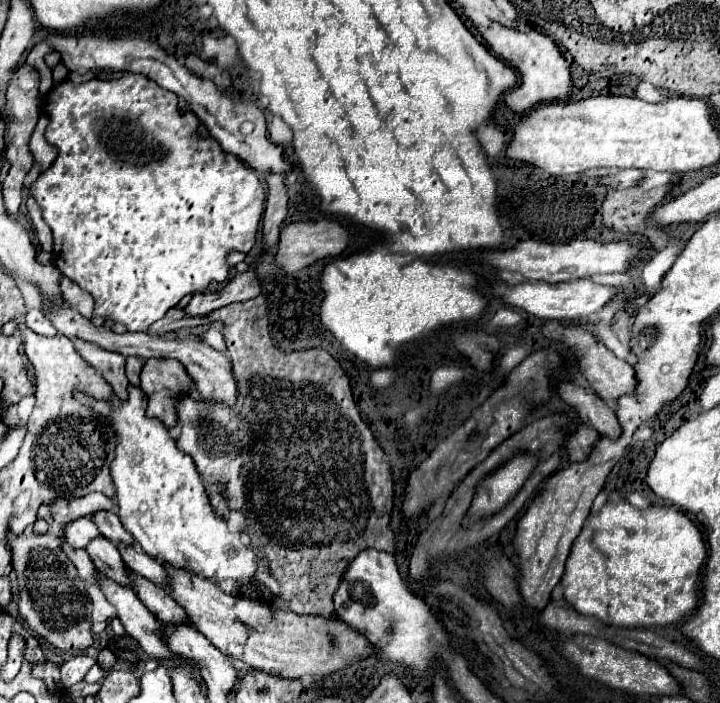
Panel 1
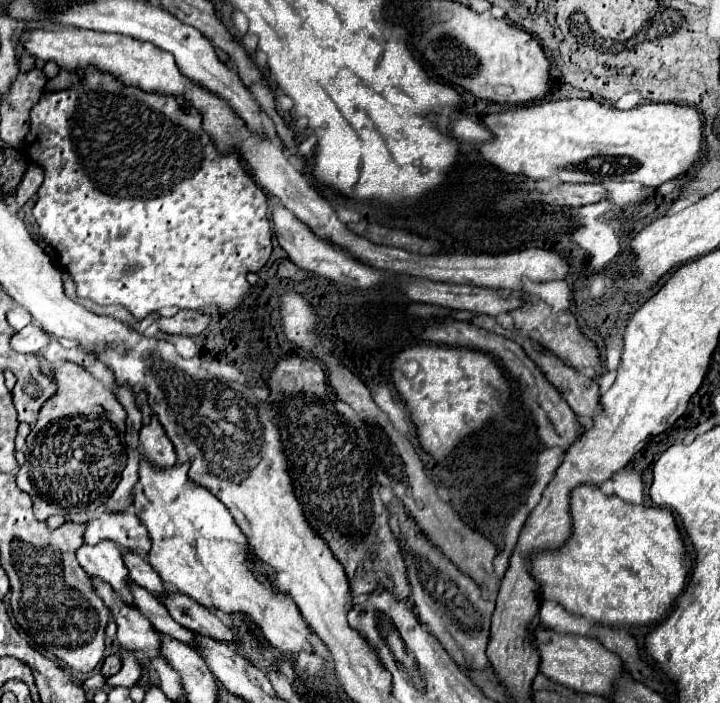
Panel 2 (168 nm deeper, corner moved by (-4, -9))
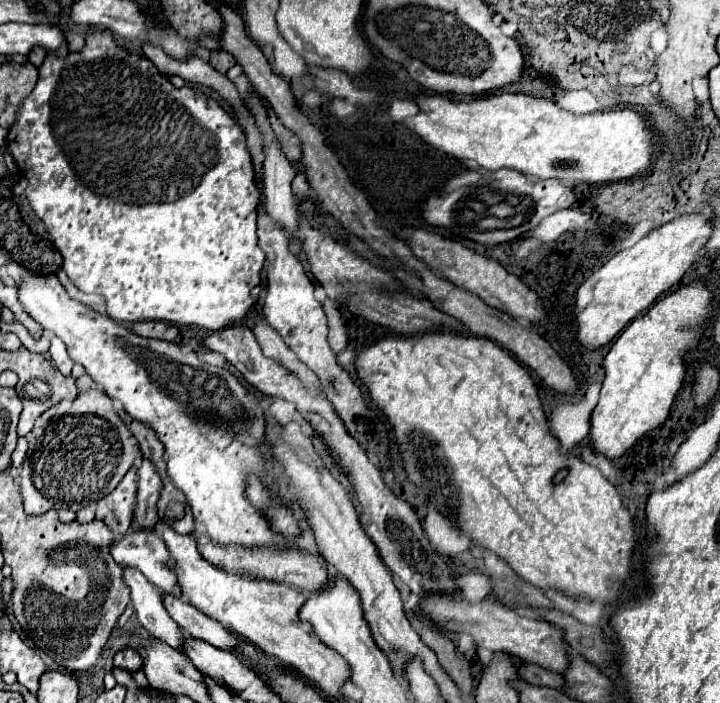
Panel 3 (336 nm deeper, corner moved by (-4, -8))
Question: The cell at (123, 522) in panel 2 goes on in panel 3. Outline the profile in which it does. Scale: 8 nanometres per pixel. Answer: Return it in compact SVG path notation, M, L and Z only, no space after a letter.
M130 530L110 544L110 554L118 564L136 566L152 584L164 592L176 590L176 574L166 570L162 562L168 558L168 548L154 530Z

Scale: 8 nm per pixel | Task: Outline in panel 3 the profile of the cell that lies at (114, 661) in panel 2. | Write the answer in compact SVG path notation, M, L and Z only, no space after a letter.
M122 650L114 656L114 666L128 672L136 672L142 668L142 658L134 650Z

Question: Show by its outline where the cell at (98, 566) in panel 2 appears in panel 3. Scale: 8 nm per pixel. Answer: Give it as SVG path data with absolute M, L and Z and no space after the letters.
M122 566L122 580L130 588L130 600L134 612L140 624L148 630L148 634L180 650L184 638L180 626L170 618L170 614L162 606L160 590L156 586L150 586L150 582L146 582L146 576L138 574L134 566Z

